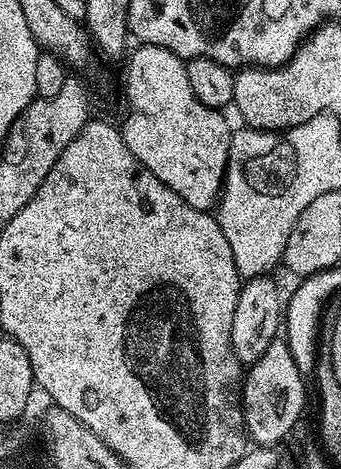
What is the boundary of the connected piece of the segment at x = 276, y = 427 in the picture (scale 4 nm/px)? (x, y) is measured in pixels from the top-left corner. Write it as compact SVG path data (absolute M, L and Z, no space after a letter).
M284 338L270 342L262 356L247 369L242 380L244 431L256 446L280 446L289 439L291 426L305 415L304 384L306 378L299 370Z

